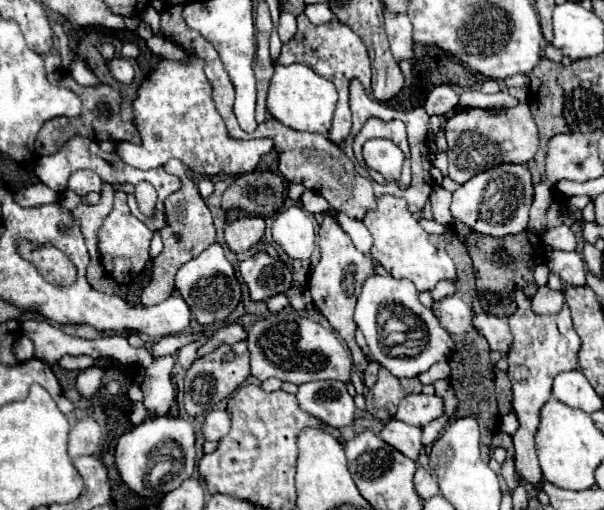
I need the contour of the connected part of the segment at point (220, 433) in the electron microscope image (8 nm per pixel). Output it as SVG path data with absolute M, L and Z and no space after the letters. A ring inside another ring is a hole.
M222 409L208 411L202 423L202 435L206 441L220 441L230 429L230 417Z

